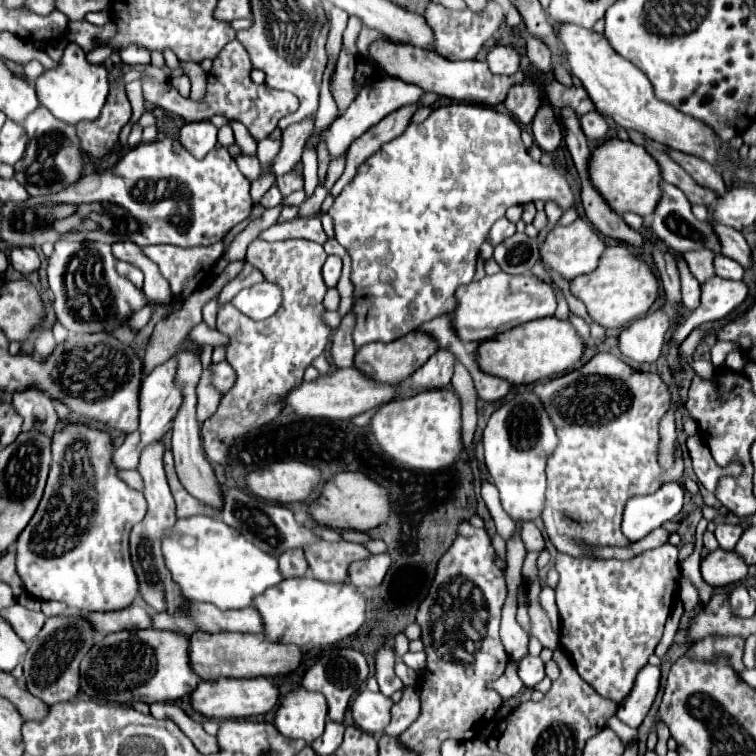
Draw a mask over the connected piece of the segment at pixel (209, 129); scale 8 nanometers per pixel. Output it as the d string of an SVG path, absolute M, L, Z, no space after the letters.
M190 122L180 130L180 144L194 156L204 158L216 146L218 128L212 122Z

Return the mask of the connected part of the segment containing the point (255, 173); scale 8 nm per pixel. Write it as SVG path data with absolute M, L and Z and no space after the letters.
M238 156L238 158L236 158L236 164L238 164L240 172L242 172L250 182L256 180L256 178L262 174L262 166L260 166L260 162L258 162L256 156Z

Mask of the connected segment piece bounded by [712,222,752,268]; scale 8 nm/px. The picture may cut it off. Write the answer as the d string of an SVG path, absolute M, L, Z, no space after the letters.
M712 222L712 230L716 230L716 236L720 238L720 246L724 246L724 256L730 256L732 260L740 262L744 268L748 268L750 262L750 246L742 232L732 230L730 226L720 226L718 222Z

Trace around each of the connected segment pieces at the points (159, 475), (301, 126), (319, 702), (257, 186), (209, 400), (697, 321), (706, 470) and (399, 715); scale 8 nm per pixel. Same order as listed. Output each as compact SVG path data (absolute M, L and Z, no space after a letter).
M154 442L152 446L142 450L140 456L140 466L138 472L144 480L144 498L148 502L148 512L144 520L140 520L130 534L130 552L132 552L132 564L140 582L140 596L146 600L146 604L152 610L178 610L184 602L188 604L186 598L182 598L180 590L176 588L168 568L164 566L164 560L160 556L160 542L162 534L166 528L170 528L176 522L176 510L174 510L174 498L170 494L166 474L164 474L164 464L162 464L162 454L164 454L164 442Z
M304 118L304 122L296 122L294 126L288 126L286 136L282 138L280 154L272 164L276 176L286 174L296 166L296 162L302 158L304 146L310 140L312 132L314 132L314 118Z
M294 688L290 690L276 710L276 728L286 738L302 738L308 744L316 740L326 726L328 706L322 694Z
M268 174L268 176L258 178L256 182L252 182L252 200L258 202L258 200L264 196L264 192L274 184L274 180L276 180L276 178L272 178L272 174Z
M210 366L204 368L204 374L200 376L200 386L198 388L198 422L204 422L210 418L220 404L220 398L224 396L220 390L212 386L212 370Z
M720 276L708 278L700 284L702 296L696 312L688 316L688 320L674 332L674 340L680 344L696 326L706 322L716 322L726 318L732 310L736 310L748 296L748 288L740 280L724 280Z
M698 434L686 440L686 448L688 448L688 454L690 454L690 458L692 458L692 468L694 468L694 474L696 474L698 482L700 482L708 492L714 492L718 478L720 478L720 476L726 476L726 470L720 468L720 466L714 462L714 458L712 458L712 454L710 454L710 450L708 450L704 438L700 438Z
M408 686L398 704L392 706L392 722L386 726L386 734L400 736L420 714L420 692L418 688Z

